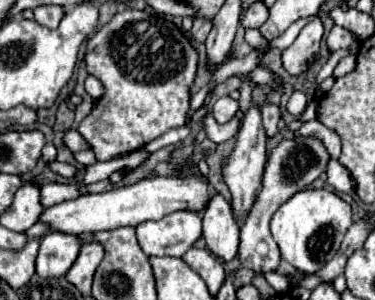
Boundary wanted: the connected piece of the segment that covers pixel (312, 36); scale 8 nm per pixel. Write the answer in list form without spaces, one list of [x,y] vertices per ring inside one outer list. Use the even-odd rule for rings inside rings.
[[[315,18],[313,22],[309,22],[301,34],[297,36],[297,40],[281,54],[283,60],[283,68],[291,74],[291,76],[301,76],[307,74],[313,60],[319,54],[319,42],[323,38],[323,24],[319,18]]]

